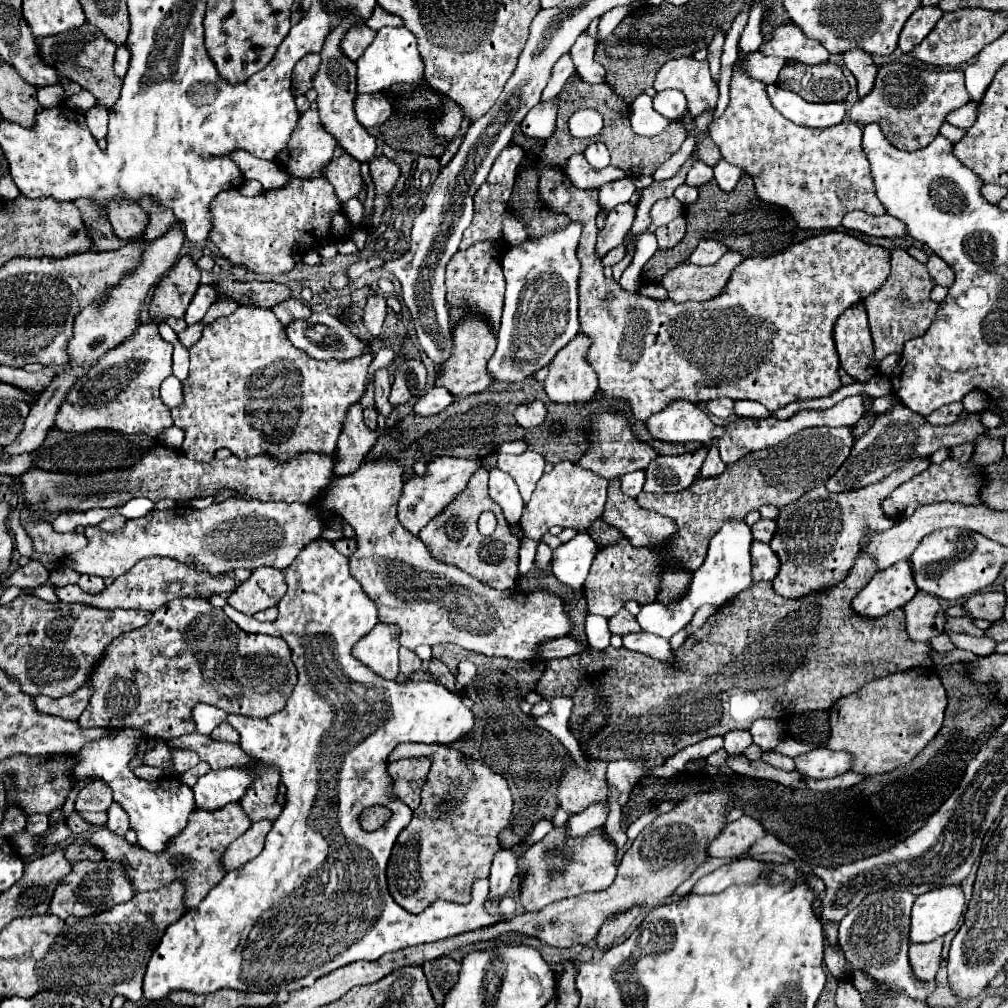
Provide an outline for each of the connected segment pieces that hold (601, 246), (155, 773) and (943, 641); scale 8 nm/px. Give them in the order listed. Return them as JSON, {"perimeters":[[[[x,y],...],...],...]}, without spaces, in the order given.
{"perimeters":[[[[619,204],[605,222],[605,228],[599,232],[595,254],[597,258],[603,258],[609,250],[619,246],[625,238],[625,234],[631,230],[631,224],[635,220],[635,206],[633,204]]],[[[147,764],[135,768],[135,774],[137,774],[139,778],[145,778],[145,780],[159,780],[159,778],[163,776],[163,772],[161,772],[159,768],[151,768],[151,766],[147,766]]],[[[941,634],[941,636],[933,638],[933,640],[931,640],[931,646],[933,646],[937,652],[941,652],[941,654],[947,654],[947,652],[955,649],[955,645],[949,640],[947,634]]]]}

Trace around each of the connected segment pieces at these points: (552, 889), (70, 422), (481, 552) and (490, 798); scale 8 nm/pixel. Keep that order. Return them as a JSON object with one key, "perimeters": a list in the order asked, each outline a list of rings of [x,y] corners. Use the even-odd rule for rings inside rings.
{"perimeters":[[[[567,824],[553,828],[541,842],[535,842],[517,856],[519,886],[517,900],[529,910],[537,912],[547,904],[585,892],[599,892],[607,888],[617,876],[617,844],[605,836],[605,826],[599,826],[583,838],[567,838]]],[[[147,318],[145,324],[141,324],[141,332],[137,332],[137,336],[133,336],[133,340],[129,340],[129,344],[121,344],[121,348],[115,348],[113,352],[107,352],[99,364],[95,364],[89,374],[81,376],[81,380],[77,380],[77,384],[69,390],[69,398],[65,398],[65,402],[61,404],[59,412],[57,412],[57,420],[55,426],[63,432],[89,432],[95,428],[109,428],[109,430],[117,430],[123,434],[149,434],[149,436],[157,436],[163,428],[173,426],[173,418],[169,408],[161,402],[159,398],[159,386],[161,382],[171,376],[171,360],[173,356],[173,344],[165,342],[157,330],[155,324],[151,324],[151,320]]],[[[479,468],[475,476],[469,480],[467,488],[461,494],[457,494],[453,502],[419,532],[419,538],[425,542],[433,558],[437,558],[439,562],[451,564],[495,590],[513,590],[517,586],[519,576],[517,566],[521,540],[509,530],[509,522],[503,518],[501,508],[489,498],[487,480],[489,472],[485,468]],[[483,510],[493,510],[497,516],[497,530],[489,538],[481,536],[477,530],[477,518]]],[[[399,744],[393,750],[391,760],[399,758],[429,758],[431,768],[421,788],[421,804],[417,810],[413,810],[413,820],[409,822],[407,828],[401,830],[393,846],[393,854],[387,864],[389,892],[399,906],[413,914],[423,912],[429,904],[433,904],[439,898],[467,904],[471,902],[473,882],[489,876],[493,852],[497,852],[499,846],[497,834],[507,826],[511,816],[513,798],[507,780],[495,774],[489,766],[481,764],[479,760],[473,760],[463,752],[441,744]]]]}

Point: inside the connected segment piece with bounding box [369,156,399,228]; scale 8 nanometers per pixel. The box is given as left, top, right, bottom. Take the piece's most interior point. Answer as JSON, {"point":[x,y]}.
{"point":[384,172]}

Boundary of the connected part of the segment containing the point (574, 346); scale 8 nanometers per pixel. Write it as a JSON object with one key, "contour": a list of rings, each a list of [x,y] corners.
{"contour":[[[579,332],[549,364],[545,392],[551,402],[589,402],[597,392],[597,372],[587,362],[587,352],[593,342]]]}

